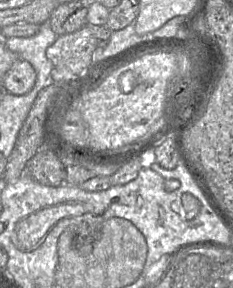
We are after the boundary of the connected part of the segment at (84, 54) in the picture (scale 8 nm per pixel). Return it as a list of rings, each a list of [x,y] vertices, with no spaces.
[[[86,24],[73,33],[60,35],[47,48],[46,56],[54,68],[68,70],[77,75],[89,66],[97,48],[91,26]]]

